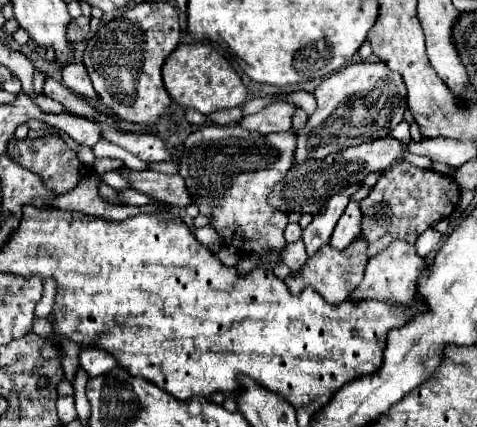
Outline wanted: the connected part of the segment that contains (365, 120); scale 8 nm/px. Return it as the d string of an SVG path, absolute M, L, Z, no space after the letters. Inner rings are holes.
M384 60L350 64L350 68L346 66L338 70L314 90L314 98L318 102L318 110L308 118L306 130L298 132L298 164L308 158L326 158L346 146L390 134L402 122L406 110L406 86L400 74L388 70Z

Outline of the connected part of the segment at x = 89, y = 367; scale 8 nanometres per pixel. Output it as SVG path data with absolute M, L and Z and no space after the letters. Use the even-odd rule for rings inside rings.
M82 348L80 366L86 370L88 376L100 376L100 374L112 370L116 364L114 364L114 358L108 352L104 352L104 350Z

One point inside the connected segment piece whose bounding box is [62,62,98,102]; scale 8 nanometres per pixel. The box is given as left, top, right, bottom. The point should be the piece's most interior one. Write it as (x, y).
(74, 76)

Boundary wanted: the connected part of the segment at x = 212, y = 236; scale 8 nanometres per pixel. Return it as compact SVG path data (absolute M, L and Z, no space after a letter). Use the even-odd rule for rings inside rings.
M210 226L196 228L196 230L194 230L194 236L196 236L196 240L198 240L200 244L204 244L206 248L210 248L210 246L214 246L214 248L220 248L220 246L222 246L222 242L220 242L220 236L218 236L218 234L216 234L216 230L212 230Z

